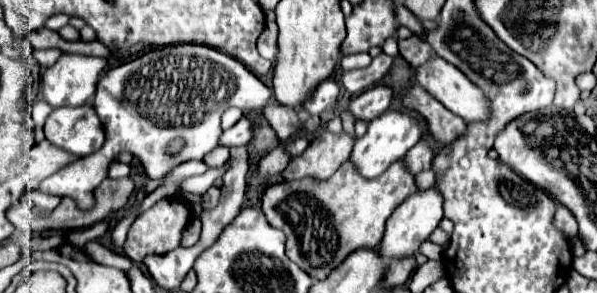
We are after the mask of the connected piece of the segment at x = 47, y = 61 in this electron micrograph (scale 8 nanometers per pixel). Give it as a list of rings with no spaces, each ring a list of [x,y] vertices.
[[[48,48],[48,50],[34,50],[34,56],[36,56],[36,60],[40,62],[40,66],[44,66],[44,68],[48,68],[48,66],[52,66],[56,60],[58,60],[58,56],[62,54],[62,50],[58,50],[58,48]]]

